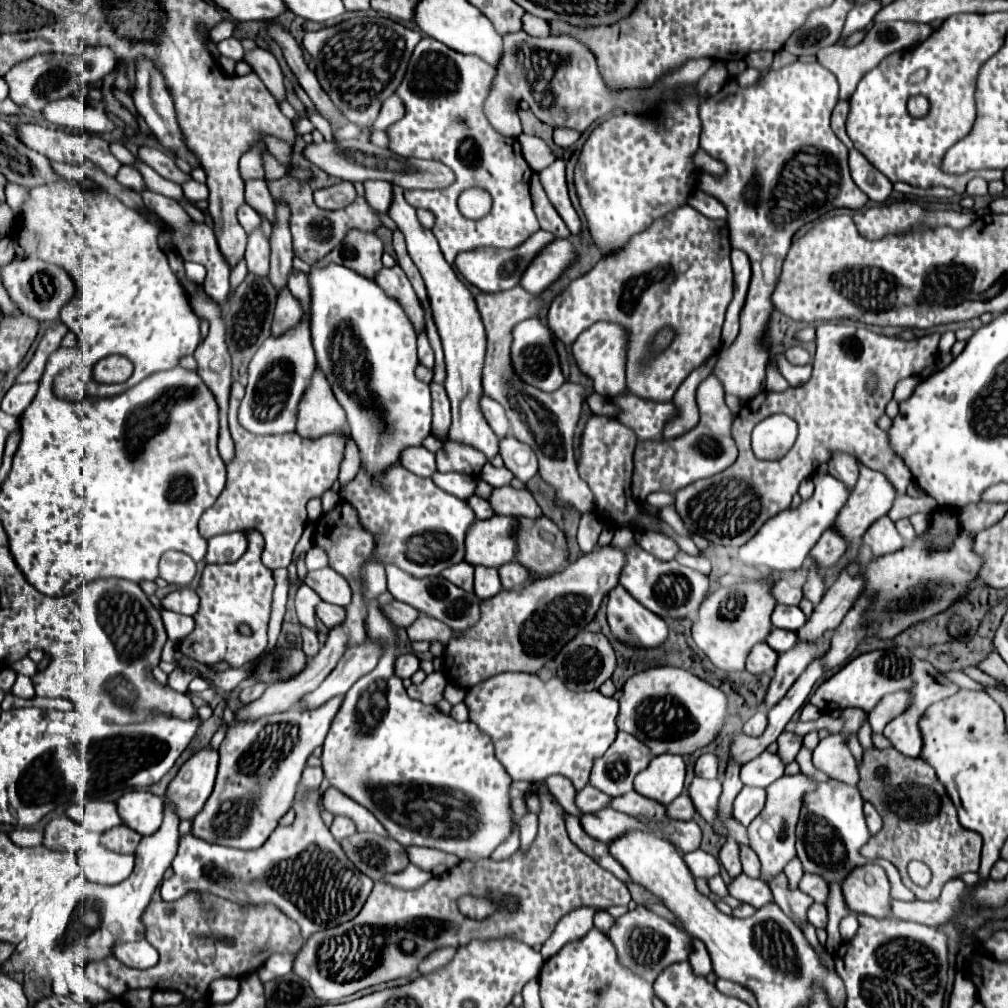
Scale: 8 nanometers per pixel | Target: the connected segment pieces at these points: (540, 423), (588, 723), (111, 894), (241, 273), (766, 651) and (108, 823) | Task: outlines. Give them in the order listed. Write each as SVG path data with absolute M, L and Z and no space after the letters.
M516 286L506 292L494 292L494 294L478 294L474 296L478 312L482 316L482 322L486 326L486 358L482 368L482 388L484 392L500 402L506 410L506 416L512 426L512 436L524 444L528 444L536 456L538 456L538 474L546 484L554 488L554 494L560 500L570 502L578 512L590 512L592 510L592 492L588 484L578 476L576 472L576 460L574 460L574 432L576 424L580 420L580 408L582 402L594 392L592 386L582 386L578 382L564 382L562 388L556 392L542 392L536 386L530 386L514 374L512 358L510 358L510 346L512 346L512 328L526 320L540 314L544 308L544 300L538 296L532 296L522 286Z
M502 672L470 688L464 704L470 710L470 720L492 738L496 748L496 758L502 762L502 766L512 776L512 780L540 782L552 774L560 774L570 778L576 790L582 790L588 784L594 758L600 758L618 734L616 728L618 700L602 696L598 690L590 690L590 692L570 690L560 678L550 678L544 682L536 674Z
M168 804L164 808L164 822L156 834L144 836L138 852L136 852L136 866L132 874L114 886L102 886L102 884L70 884L60 896L56 894L46 906L42 906L28 922L28 934L26 940L38 948L44 954L52 952L66 952L74 950L72 962L76 962L76 954L88 964L96 962L108 956L114 956L114 946L122 942L138 942L146 938L146 928L142 922L142 914L146 906L152 902L152 894L162 882L162 876L166 868L172 864L174 854L178 850L178 818L172 810L168 810Z
M242 258L242 260L236 264L236 268L232 270L232 276L234 276L234 278L230 278L230 282L232 282L232 290L236 290L236 286L244 280L246 272L248 272L248 270L246 270L246 260Z
M758 644L746 660L746 670L750 674L770 674L778 662L778 654L768 644Z
M102 800L86 802L84 814L78 822L84 828L88 828L92 832L98 832L98 834L104 834L106 830L116 828L116 826L122 826L122 818L116 810L116 804L114 802L102 802Z

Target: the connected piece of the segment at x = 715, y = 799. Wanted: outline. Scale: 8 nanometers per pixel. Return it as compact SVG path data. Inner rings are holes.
M694 778L688 792L696 806L696 812L700 812L708 824L714 824L718 820L718 804L720 804L720 794L722 794L720 780Z

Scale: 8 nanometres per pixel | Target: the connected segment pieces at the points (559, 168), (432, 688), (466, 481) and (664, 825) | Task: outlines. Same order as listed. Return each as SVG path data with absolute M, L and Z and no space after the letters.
M558 158L554 164L544 168L540 172L540 182L542 182L550 202L554 204L554 208L562 216L562 220L568 222L570 232L580 234L582 224L580 224L580 218L578 218L578 214L570 202L568 186L566 186L566 162L562 158Z
M432 672L420 686L410 686L408 696L414 700L420 700L422 704L438 704L444 698L444 688L446 688L446 678L442 672Z
M436 472L432 476L434 484L440 486L442 490L466 500L470 496L476 494L476 484L478 484L478 478L476 476L468 476L468 474L462 474L462 472Z
M628 792L624 796L614 798L612 808L622 810L624 814L630 814L642 820L646 826L650 826L654 834L670 840L682 852L692 852L700 846L702 834L694 820L688 820L688 822L674 820L666 814L666 806L660 806L660 802L640 796L638 792Z

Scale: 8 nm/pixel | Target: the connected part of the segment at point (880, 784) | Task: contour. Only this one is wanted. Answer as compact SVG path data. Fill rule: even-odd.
M872 748L864 752L864 760L858 770L858 790L862 798L870 800L878 814L884 818L884 828L862 848L862 856L870 860L890 860L900 870L904 886L916 894L916 900L936 900L948 880L960 878L966 872L978 872L982 838L980 834L962 828L958 822L956 806L938 780L934 768L926 760L908 758L894 748ZM910 860L922 860L930 866L932 882L928 888L920 888L910 880L906 872Z

